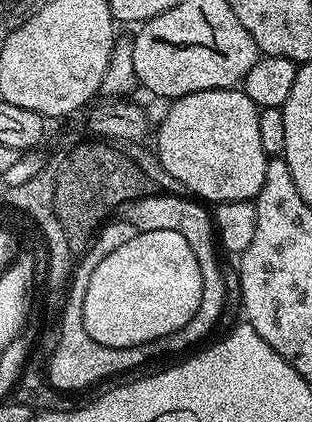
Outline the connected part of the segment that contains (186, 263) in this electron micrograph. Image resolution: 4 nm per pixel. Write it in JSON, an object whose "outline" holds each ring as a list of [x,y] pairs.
{"outline":[[[171,229],[138,231],[135,237],[119,245],[115,253],[107,253],[91,273],[91,281],[87,281],[87,289],[83,292],[83,325],[99,345],[129,347],[150,343],[175,333],[175,329],[183,329],[183,325],[195,317],[202,294],[199,261],[195,261],[191,245],[187,245],[180,233]]]}

